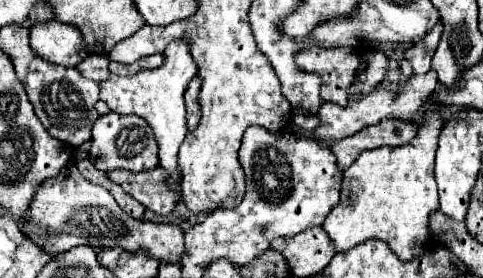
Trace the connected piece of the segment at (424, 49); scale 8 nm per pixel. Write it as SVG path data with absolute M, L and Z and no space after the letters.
M437 23L435 31L427 33L423 41L419 41L417 45L413 45L411 49L405 51L405 59L413 65L413 71L417 75L423 75L431 69L431 57L435 53L435 47L437 47L439 39L441 39L441 31L443 31L441 23Z

